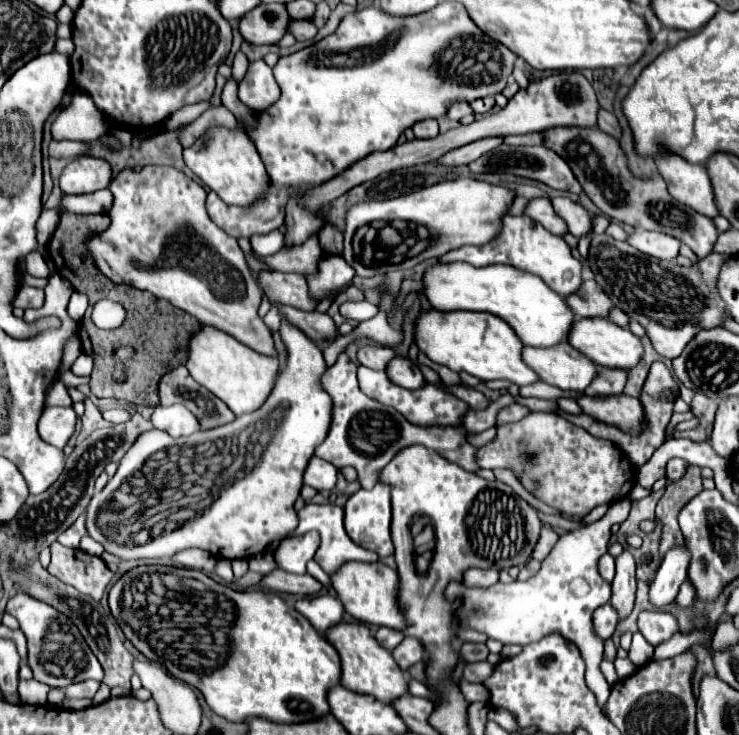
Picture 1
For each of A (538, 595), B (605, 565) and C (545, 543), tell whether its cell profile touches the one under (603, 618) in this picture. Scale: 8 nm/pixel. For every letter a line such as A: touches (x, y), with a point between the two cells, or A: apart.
A: touches (593, 621)
B: apart
C: apart

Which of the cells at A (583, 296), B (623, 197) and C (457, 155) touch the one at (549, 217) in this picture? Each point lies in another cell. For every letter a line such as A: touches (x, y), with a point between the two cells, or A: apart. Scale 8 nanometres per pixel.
A: apart
B: apart
C: apart

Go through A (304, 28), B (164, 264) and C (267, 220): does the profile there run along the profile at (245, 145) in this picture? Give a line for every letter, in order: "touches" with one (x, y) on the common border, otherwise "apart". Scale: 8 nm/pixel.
A: apart
B: touches (201, 183)
C: touches (240, 206)

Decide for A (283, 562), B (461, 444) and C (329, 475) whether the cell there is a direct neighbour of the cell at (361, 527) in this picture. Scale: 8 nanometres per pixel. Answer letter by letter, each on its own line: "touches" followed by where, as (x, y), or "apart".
A: apart
B: touches (371, 487)
C: apart

